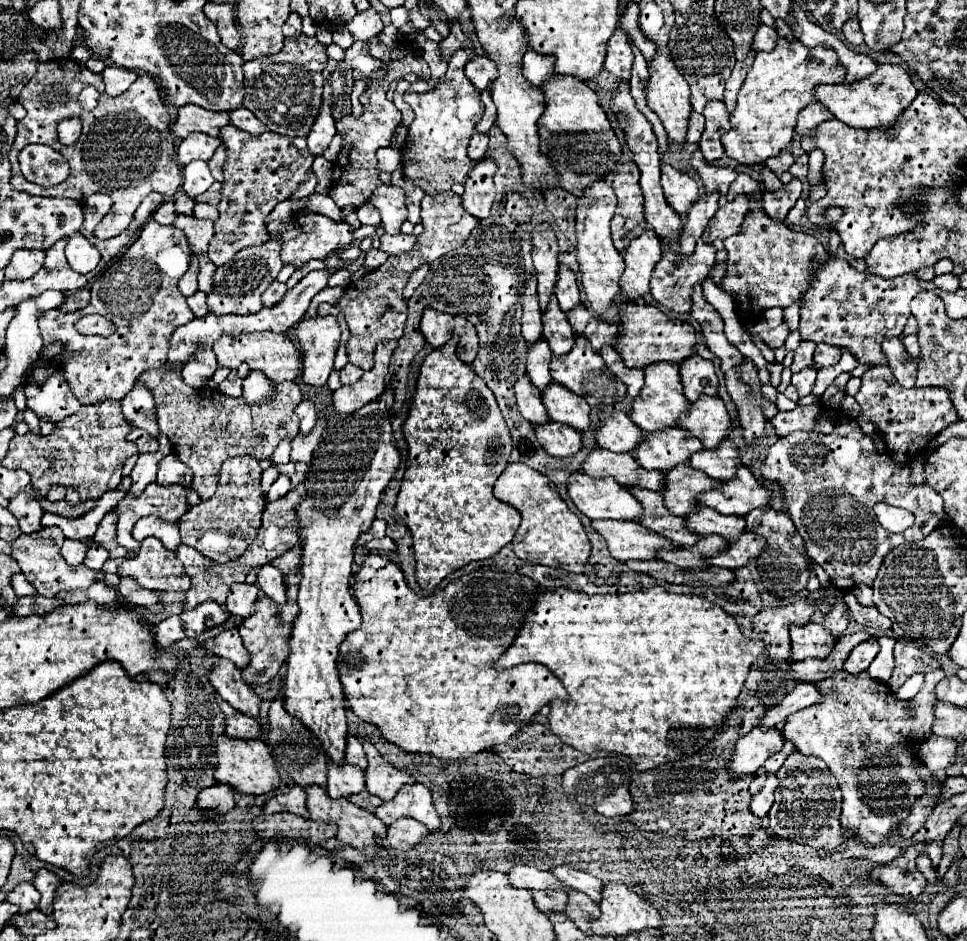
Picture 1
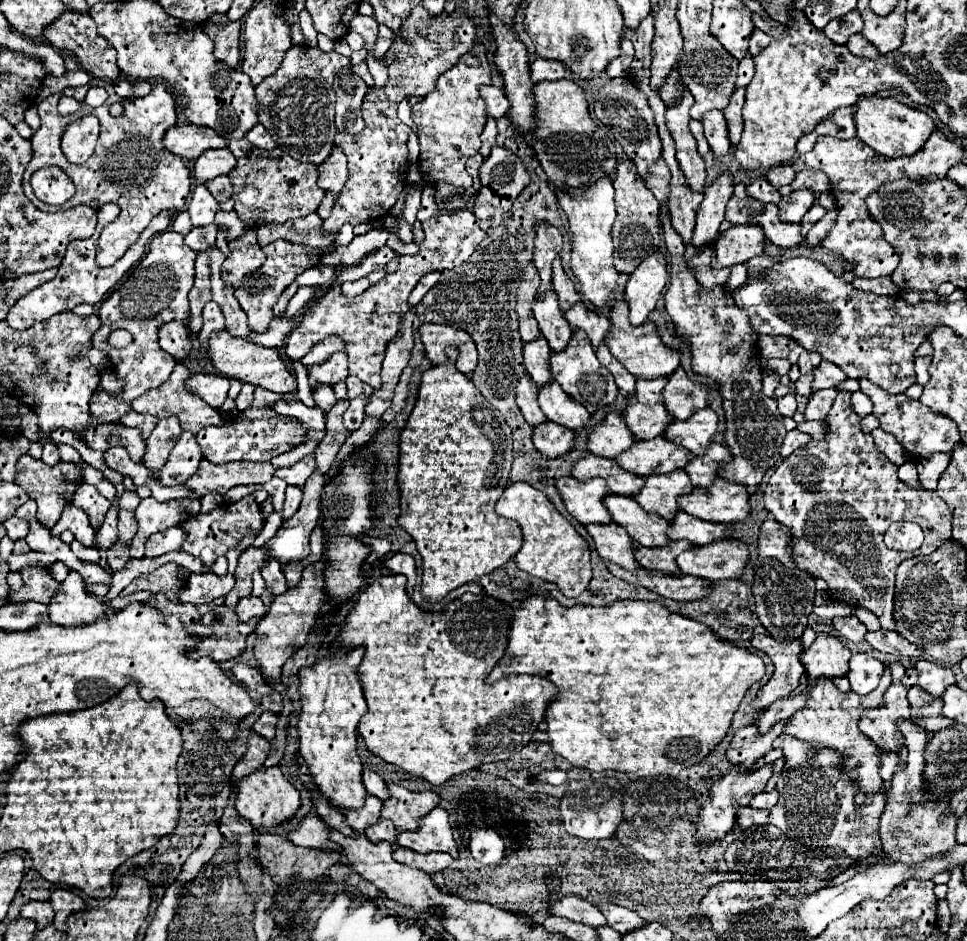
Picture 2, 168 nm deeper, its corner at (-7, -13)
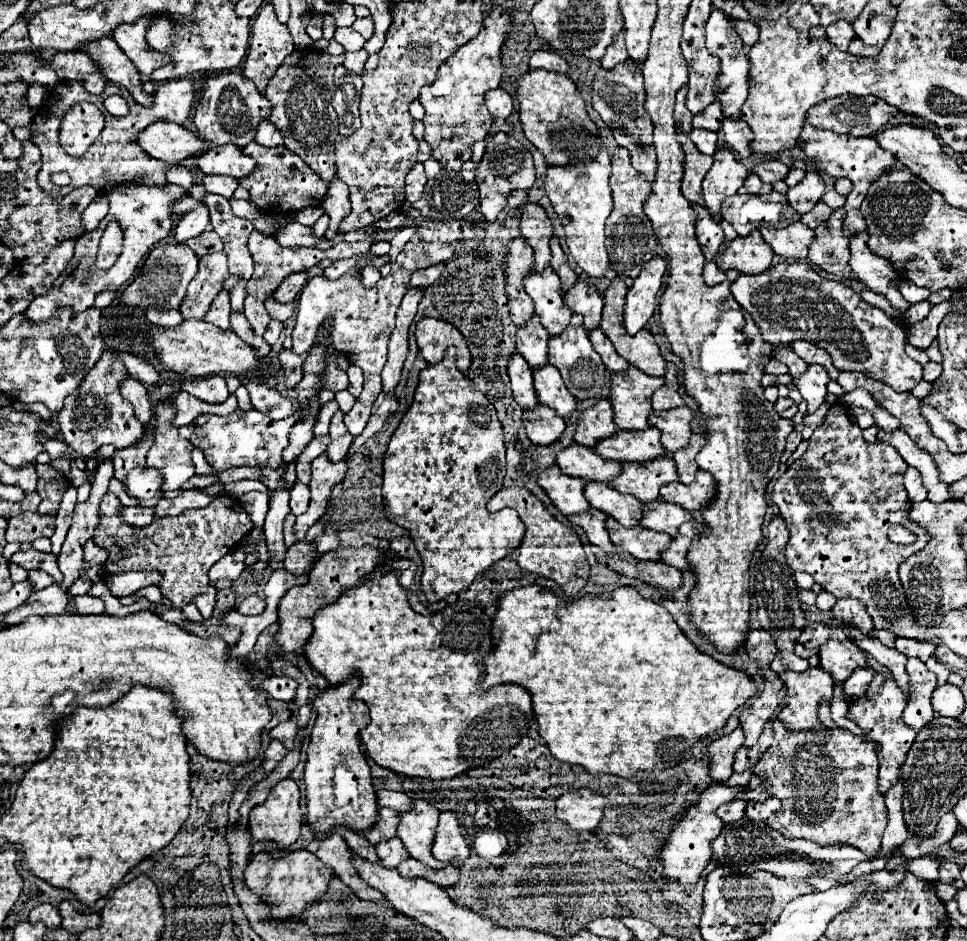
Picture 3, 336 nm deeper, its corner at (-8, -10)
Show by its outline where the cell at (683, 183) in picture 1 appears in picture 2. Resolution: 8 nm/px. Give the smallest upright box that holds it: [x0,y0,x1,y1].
[646,161,670,207]

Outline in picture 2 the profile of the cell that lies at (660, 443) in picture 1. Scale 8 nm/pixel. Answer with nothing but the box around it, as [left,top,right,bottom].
[618,437,696,477]

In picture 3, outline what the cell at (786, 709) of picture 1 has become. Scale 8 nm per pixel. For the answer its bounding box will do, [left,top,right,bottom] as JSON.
[705,728,743,782]

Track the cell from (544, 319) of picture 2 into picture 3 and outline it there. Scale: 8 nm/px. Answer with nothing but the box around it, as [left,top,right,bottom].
[523,268,571,336]

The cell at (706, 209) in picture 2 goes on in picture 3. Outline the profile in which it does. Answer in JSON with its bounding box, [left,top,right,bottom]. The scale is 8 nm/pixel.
[703,148,747,214]

